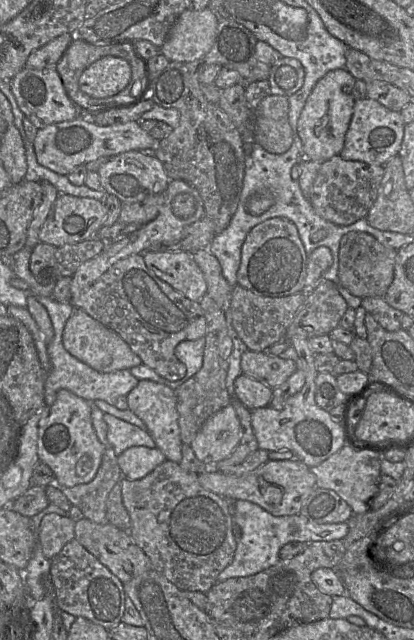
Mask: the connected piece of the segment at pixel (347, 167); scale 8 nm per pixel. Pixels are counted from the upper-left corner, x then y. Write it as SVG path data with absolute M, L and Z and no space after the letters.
M335 155L321 163L312 186L311 205L319 216L329 222L338 226L351 225L366 218L377 199L383 176L383 166L344 160L339 155Z

